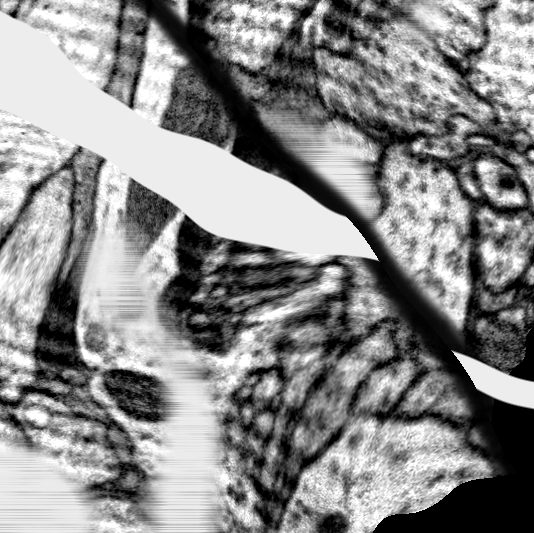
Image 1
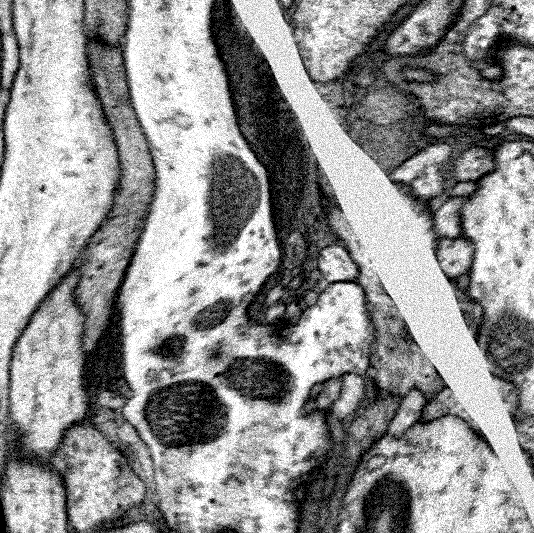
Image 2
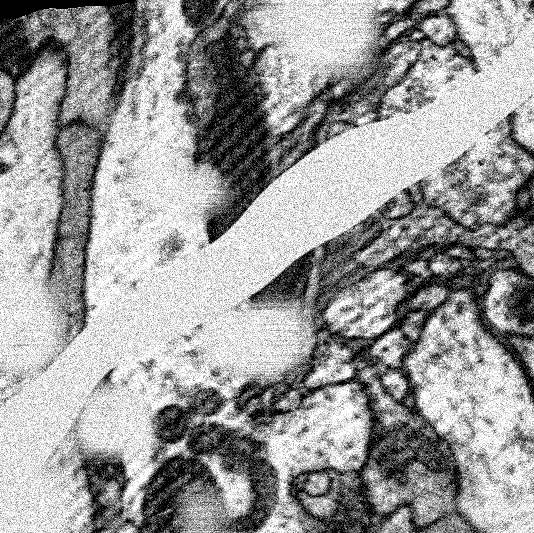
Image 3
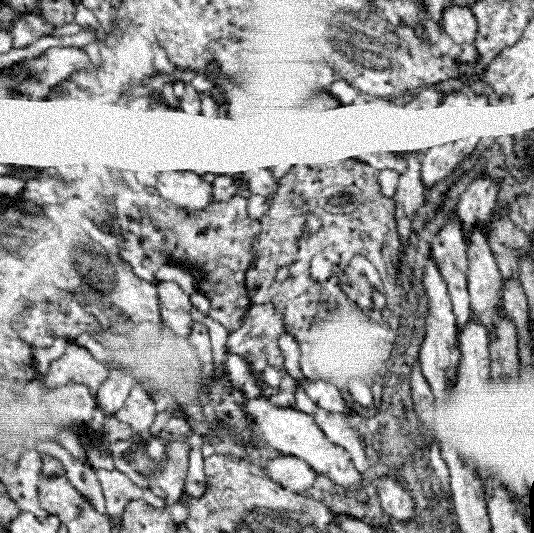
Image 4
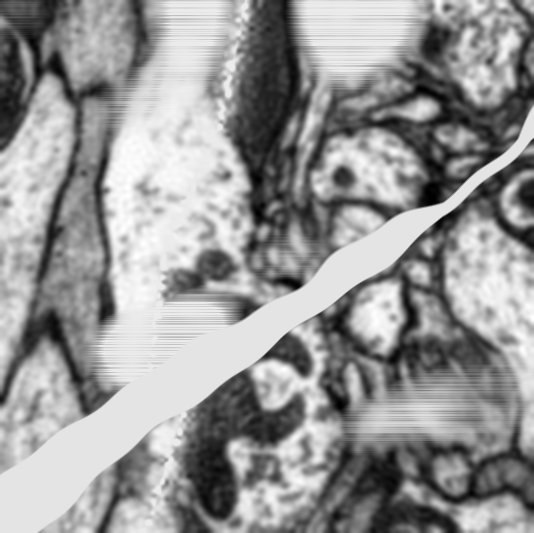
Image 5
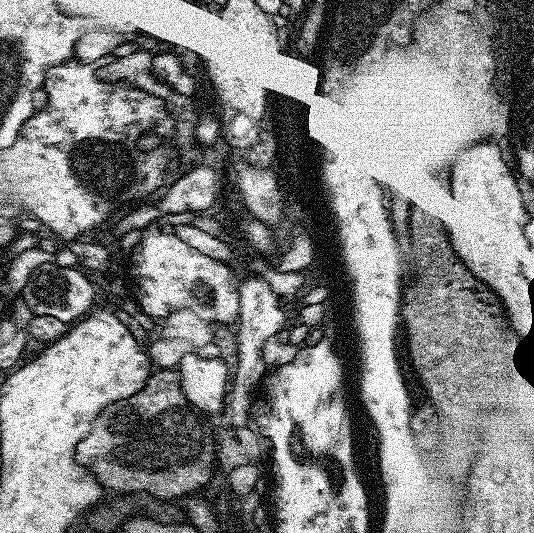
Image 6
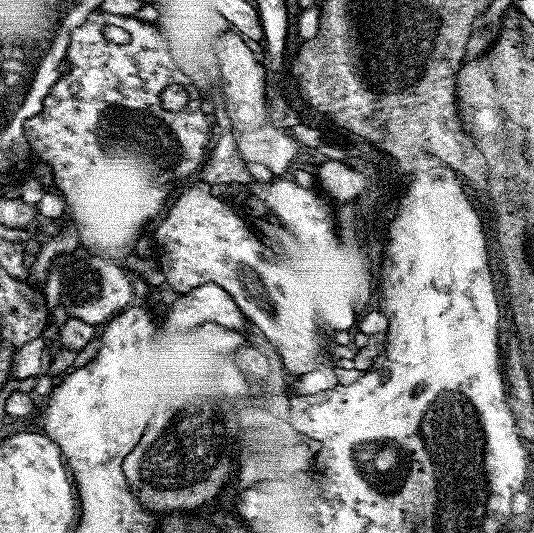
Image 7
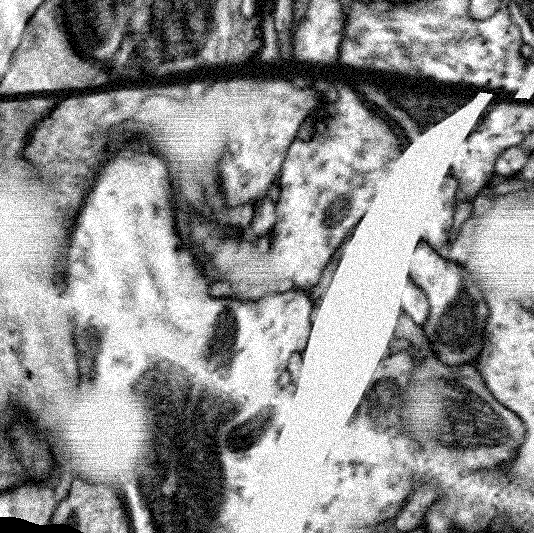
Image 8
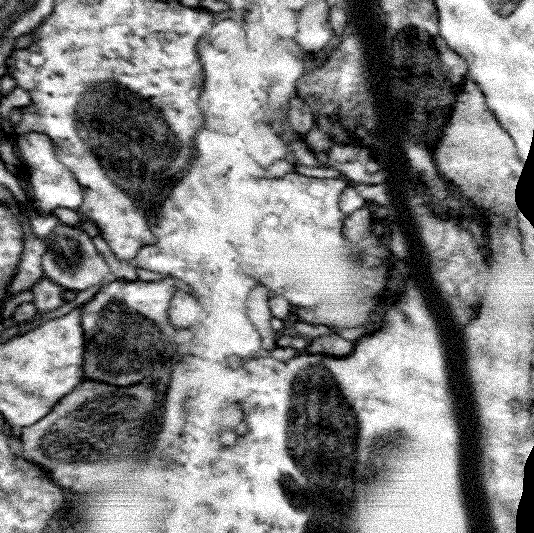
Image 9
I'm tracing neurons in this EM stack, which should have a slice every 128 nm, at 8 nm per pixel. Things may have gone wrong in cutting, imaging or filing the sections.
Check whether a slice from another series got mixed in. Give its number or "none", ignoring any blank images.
4

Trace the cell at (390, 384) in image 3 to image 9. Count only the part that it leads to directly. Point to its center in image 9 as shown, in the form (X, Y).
(183, 314)

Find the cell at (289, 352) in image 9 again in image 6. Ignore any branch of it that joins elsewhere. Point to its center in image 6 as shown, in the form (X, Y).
(275, 355)

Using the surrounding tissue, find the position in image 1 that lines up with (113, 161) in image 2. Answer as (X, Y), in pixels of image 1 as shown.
(102, 81)

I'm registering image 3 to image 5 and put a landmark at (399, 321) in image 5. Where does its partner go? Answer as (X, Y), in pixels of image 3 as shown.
(372, 429)

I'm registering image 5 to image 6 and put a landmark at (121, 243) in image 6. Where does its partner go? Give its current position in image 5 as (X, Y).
(435, 145)

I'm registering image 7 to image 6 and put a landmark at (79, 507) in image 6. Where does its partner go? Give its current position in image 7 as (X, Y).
(143, 519)

